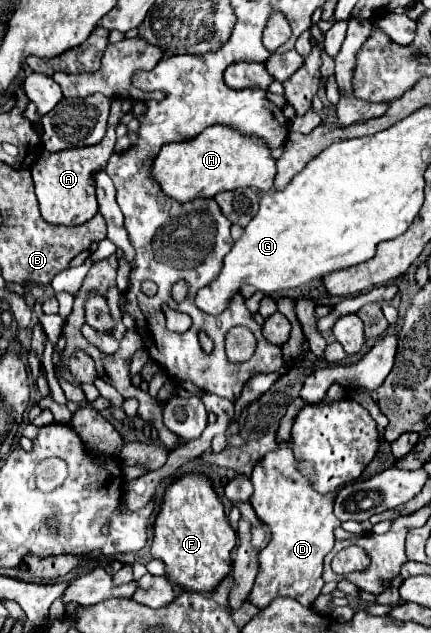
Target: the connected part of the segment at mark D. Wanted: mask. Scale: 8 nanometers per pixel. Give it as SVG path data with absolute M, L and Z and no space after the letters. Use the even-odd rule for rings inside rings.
M290 440L278 442L276 450L254 466L250 480L254 486L250 504L272 532L270 544L260 552L260 572L250 592L250 602L264 608L274 598L294 598L302 606L310 606L324 584L322 562L334 546L334 528L340 526L332 512L336 492L318 494L314 490L310 480L298 470L298 458L294 458Z

